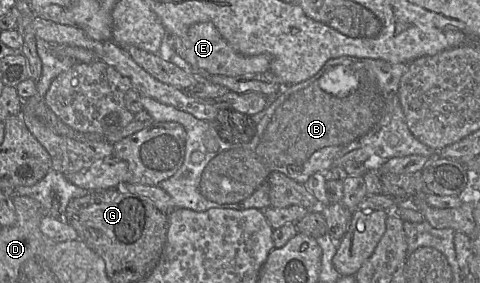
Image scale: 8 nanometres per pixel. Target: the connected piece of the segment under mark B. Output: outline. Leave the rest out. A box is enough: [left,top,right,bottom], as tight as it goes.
[141,57,437,212]

